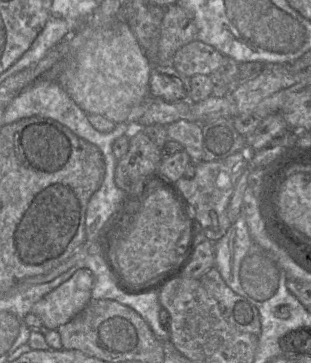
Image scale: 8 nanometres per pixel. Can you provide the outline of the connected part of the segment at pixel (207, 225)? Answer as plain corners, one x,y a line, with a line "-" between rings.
247,150
236,152
222,160
200,161
196,164
193,178
182,177
176,181
179,190
195,210
195,216
206,238
212,243
224,236
231,226
227,208
234,193
236,183
248,168

